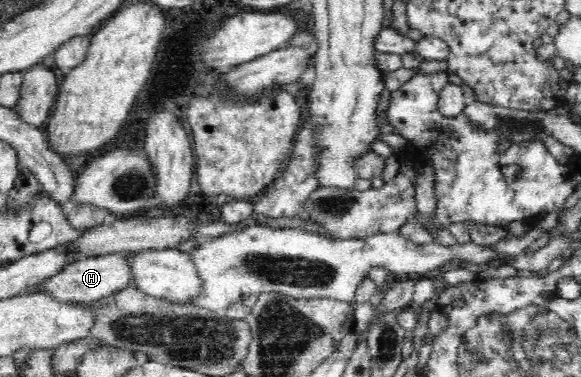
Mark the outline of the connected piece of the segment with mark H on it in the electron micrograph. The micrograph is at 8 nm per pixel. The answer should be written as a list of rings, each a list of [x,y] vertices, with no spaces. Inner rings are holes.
[[[118,252],[113,254],[104,254],[101,256],[82,257],[70,266],[64,267],[58,275],[46,279],[38,287],[50,292],[53,296],[65,303],[86,303],[92,304],[111,293],[122,291],[129,288],[134,281],[134,268],[130,264],[128,252]]]

